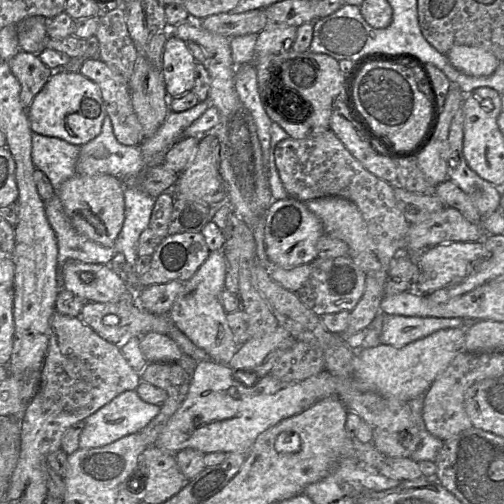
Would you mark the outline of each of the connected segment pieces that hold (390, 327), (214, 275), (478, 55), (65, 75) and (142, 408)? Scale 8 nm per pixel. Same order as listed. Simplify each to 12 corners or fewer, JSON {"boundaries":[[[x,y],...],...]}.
{"boundaries":[[[384,314],[381,344],[402,348],[461,318]],[[211,252],[168,314],[211,360],[239,348],[221,303],[228,263]],[[457,45],[446,56],[456,70],[492,75],[500,63],[492,52]],[[54,71],[31,130],[82,146],[107,114],[98,85]],[[128,390],[87,417],[81,449],[140,432],[160,412]]]}

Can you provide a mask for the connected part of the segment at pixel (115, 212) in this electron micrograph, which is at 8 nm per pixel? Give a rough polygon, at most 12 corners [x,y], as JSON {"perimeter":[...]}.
{"perimeter":[[76,174],[59,198],[78,233],[114,244],[125,217],[124,185]]}

